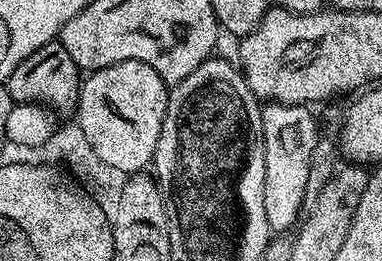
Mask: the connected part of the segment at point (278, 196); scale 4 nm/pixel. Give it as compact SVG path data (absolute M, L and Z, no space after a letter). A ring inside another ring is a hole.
M264 103L263 109L263 145L265 146L265 218L269 218L272 230L296 227L302 210L302 198L309 177L310 156L314 144L318 142L320 129L317 127L317 116L310 107L301 104Z

